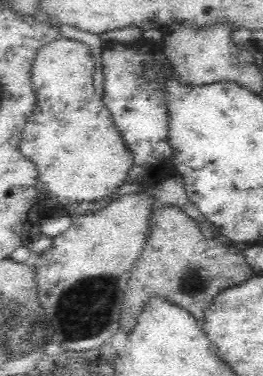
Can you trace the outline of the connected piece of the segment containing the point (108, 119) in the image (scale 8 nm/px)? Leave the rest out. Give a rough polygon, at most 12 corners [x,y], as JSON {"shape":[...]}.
{"shape":[[38,52],[19,148],[36,202],[73,208],[124,184],[133,160],[94,89],[95,57]]}

